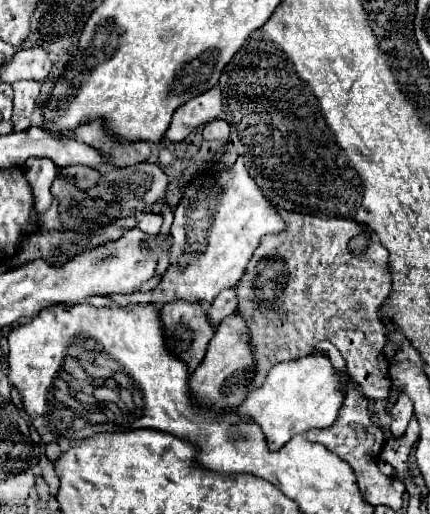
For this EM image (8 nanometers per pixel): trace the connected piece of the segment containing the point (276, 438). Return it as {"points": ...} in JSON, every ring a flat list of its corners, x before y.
{"points":[[315,351,305,357,275,365,265,383,247,395,243,407,239,407,239,413,255,419,261,425,269,449,275,451,297,433,331,427,337,421,339,409,347,397,347,389,349,377,333,367,327,353]]}

